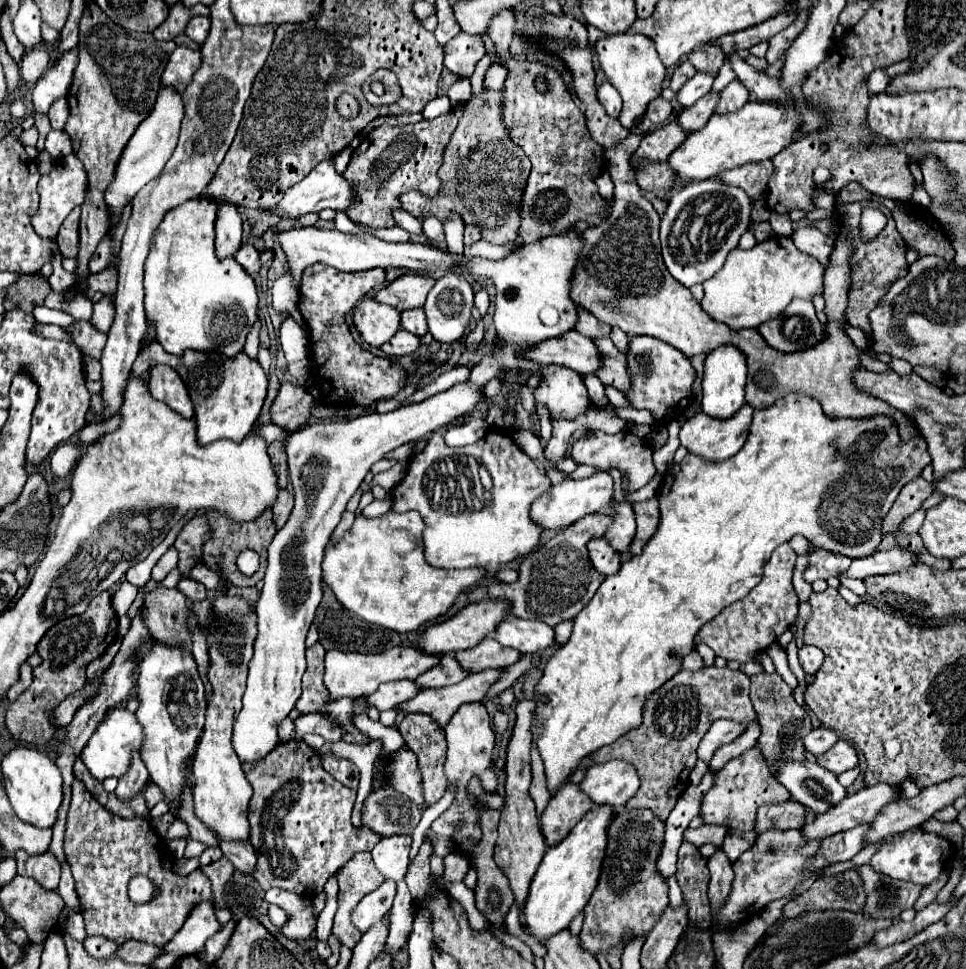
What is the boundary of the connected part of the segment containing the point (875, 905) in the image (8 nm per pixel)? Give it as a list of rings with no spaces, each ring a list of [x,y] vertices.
[[[869,865],[857,867],[859,875],[865,881],[867,889],[867,905],[865,915],[873,919],[895,919],[901,911],[911,909],[921,893],[921,885],[907,883],[907,881],[895,881],[887,875],[875,873]]]

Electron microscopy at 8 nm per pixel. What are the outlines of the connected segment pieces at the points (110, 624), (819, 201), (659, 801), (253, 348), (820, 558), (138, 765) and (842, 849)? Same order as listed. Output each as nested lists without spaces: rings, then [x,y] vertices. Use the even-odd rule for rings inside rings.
[[[107,591],[99,593],[87,607],[85,613],[77,617],[69,617],[53,625],[45,635],[43,641],[37,645],[37,653],[43,663],[33,669],[33,685],[23,691],[7,709],[5,723],[13,739],[41,747],[47,745],[49,739],[55,735],[55,729],[49,725],[49,717],[53,709],[73,691],[81,689],[87,681],[85,669],[91,661],[101,657],[105,649],[117,637],[117,615],[111,607],[111,595]]]
[[[815,193],[813,205],[815,205],[815,209],[835,209],[835,195]]]
[[[703,667],[699,671],[681,669],[671,681],[655,689],[643,705],[643,723],[639,729],[625,733],[613,745],[607,745],[589,757],[593,763],[623,759],[635,765],[641,785],[635,797],[626,803],[628,810],[651,809],[655,817],[665,821],[675,807],[679,795],[689,787],[689,773],[697,761],[697,745],[717,719],[737,719],[745,725],[755,719],[755,709],[749,699],[749,677],[729,667]]]
[[[259,321],[253,325],[253,329],[249,331],[249,337],[247,337],[247,343],[245,343],[245,353],[251,357],[251,359],[257,359],[257,351],[259,351]]]
[[[815,549],[809,555],[809,563],[803,571],[803,579],[807,583],[813,583],[817,579],[839,577],[839,573],[845,571],[849,565],[851,565],[849,557],[843,557],[839,553],[827,553],[825,549]]]
[[[135,753],[135,757],[131,757],[131,765],[127,767],[127,773],[123,777],[119,777],[115,795],[121,799],[129,799],[141,791],[141,787],[147,783],[147,779],[149,779],[147,767],[143,765],[139,753]]]
[[[859,825],[855,829],[835,833],[835,837],[827,837],[827,841],[821,841],[819,853],[811,857],[811,871],[819,871],[827,865],[847,861],[853,855],[857,855],[863,847],[863,835],[867,833],[869,825]]]

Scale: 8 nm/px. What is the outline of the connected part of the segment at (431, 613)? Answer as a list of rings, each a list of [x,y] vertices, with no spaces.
[[[387,511],[381,517],[367,519],[359,515],[349,531],[325,549],[323,559],[323,583],[335,593],[337,601],[359,615],[363,621],[397,631],[397,633],[409,633],[417,631],[423,623],[433,621],[441,617],[457,599],[461,591],[465,591],[469,585],[477,583],[481,579],[481,571],[473,569],[433,569],[423,559],[423,543],[421,543],[421,531],[423,531],[423,519],[417,511],[407,513],[395,513]]]

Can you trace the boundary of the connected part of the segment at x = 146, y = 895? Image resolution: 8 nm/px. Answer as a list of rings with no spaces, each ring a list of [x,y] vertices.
[[[135,875],[129,881],[129,899],[133,903],[147,903],[149,899],[155,897],[155,885],[151,883],[149,877],[143,875]]]

